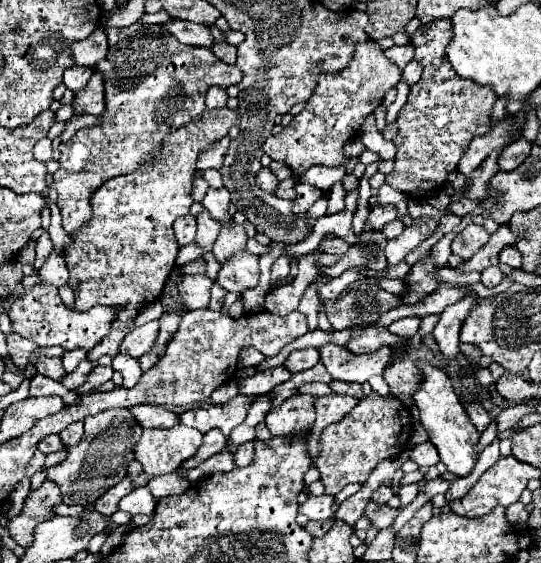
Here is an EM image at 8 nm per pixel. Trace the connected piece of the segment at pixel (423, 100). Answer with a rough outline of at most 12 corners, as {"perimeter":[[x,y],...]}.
{"perimeter":[[453,23],[411,37],[423,75],[395,121],[387,185],[439,193],[497,95],[453,73]]}

